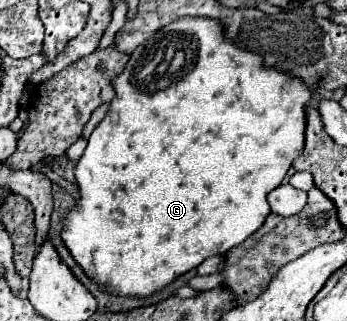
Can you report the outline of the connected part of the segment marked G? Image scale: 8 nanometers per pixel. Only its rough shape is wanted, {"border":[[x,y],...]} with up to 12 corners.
{"border":[[181,18],[75,166],[61,240],[153,296],[245,242],[311,90]]}

